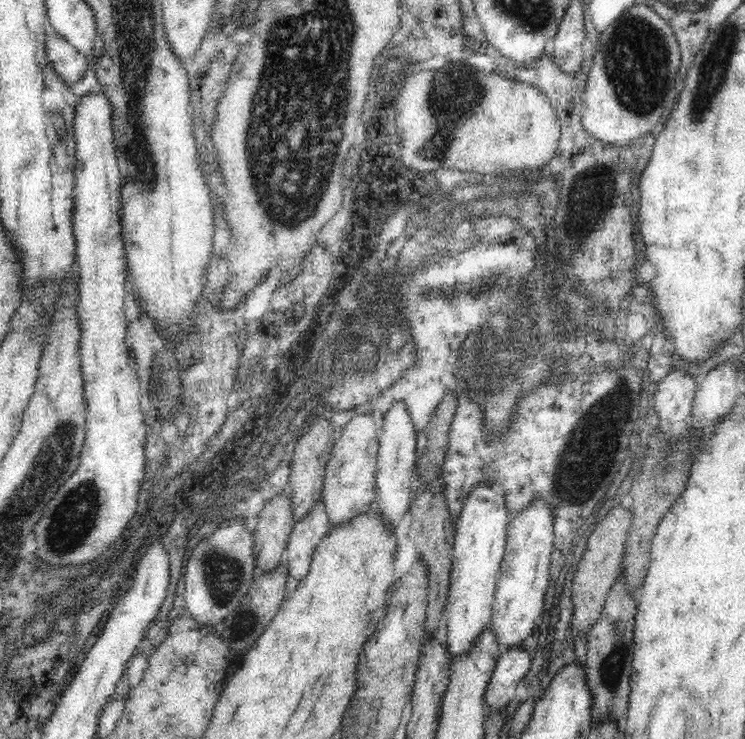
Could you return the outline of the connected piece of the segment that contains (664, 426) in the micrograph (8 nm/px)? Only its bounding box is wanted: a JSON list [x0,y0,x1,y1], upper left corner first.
[653,369,697,440]

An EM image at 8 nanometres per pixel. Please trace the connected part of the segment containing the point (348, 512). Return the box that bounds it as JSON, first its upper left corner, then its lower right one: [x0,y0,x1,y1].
[323,412,379,529]

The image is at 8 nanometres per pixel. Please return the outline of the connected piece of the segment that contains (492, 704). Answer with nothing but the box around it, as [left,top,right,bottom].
[484,648,532,714]

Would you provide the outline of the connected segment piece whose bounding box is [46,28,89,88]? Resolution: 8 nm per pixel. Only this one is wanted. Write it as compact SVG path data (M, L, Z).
M49 28L46 36L46 57L58 77L70 88L79 83L89 70L86 56L81 55L67 40L51 32Z

